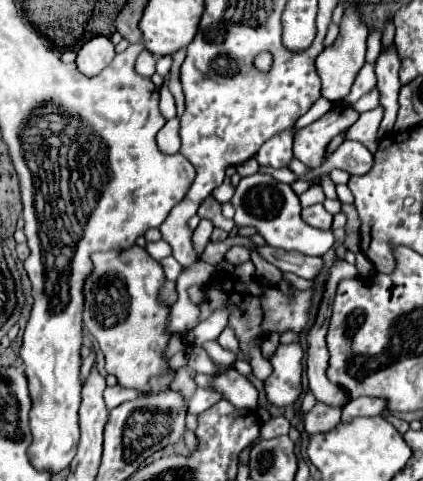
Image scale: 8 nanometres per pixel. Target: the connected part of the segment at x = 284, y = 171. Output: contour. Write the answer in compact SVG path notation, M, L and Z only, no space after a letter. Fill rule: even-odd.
M260 166L259 168L260 173L267 173L271 175L277 182L283 182L286 184L292 184L295 180L298 179L298 176L296 176L291 170L288 168L282 168L282 169L273 169L271 167L265 167Z

